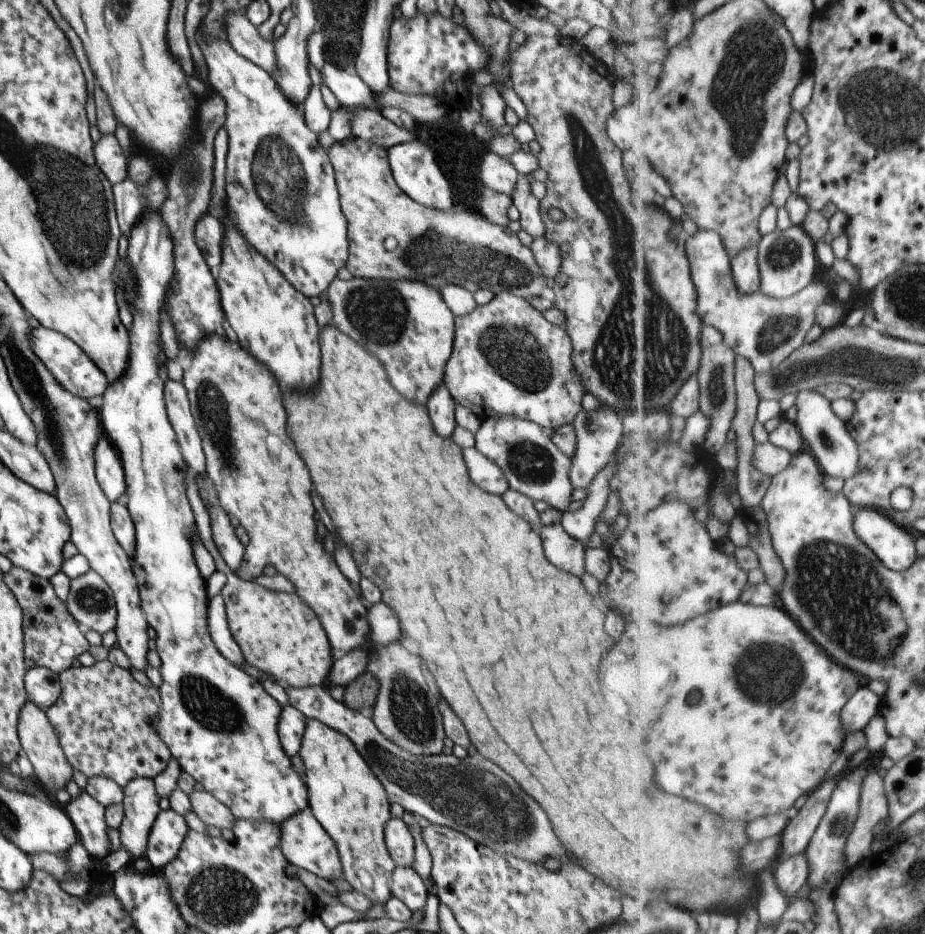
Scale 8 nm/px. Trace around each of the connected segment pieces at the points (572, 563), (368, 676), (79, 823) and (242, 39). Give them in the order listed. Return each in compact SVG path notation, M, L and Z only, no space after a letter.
M560 523L542 525L539 530L543 554L547 556L547 560L557 568L580 578L585 573L583 543L570 537Z
M363 671L345 686L342 702L350 709L365 713L367 709L372 708L377 691L376 678L371 673Z
M81 789L76 797L62 805L64 813L70 818L79 842L85 847L91 858L98 861L109 854L105 807L97 802L87 791Z
M245 14L226 15L226 35L228 44L239 56L251 60L270 75L276 74L278 68L272 42L267 42L259 36L257 28L247 21Z

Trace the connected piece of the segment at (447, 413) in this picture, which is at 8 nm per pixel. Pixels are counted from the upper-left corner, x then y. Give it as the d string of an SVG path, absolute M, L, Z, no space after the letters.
M443 382L439 383L434 391L431 391L424 405L428 410L435 432L439 436L449 436L456 425L455 419L453 419L455 402Z

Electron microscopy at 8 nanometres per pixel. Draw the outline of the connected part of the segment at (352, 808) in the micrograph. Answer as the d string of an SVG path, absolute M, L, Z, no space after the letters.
M306 719L305 724L298 755L304 766L302 777L306 786L308 807L337 849L342 877L354 891L361 892L369 898L372 904L384 904L391 896L390 876L395 867L384 843L384 826L390 817L390 803L385 789L347 737L319 720Z

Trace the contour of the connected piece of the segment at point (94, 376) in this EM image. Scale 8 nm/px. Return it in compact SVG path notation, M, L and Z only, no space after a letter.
M39 325L37 328L30 328L28 342L33 354L45 365L55 382L58 382L59 386L67 392L83 400L89 400L93 396L102 396L108 385L105 375L74 342L71 342L70 338L56 330Z

